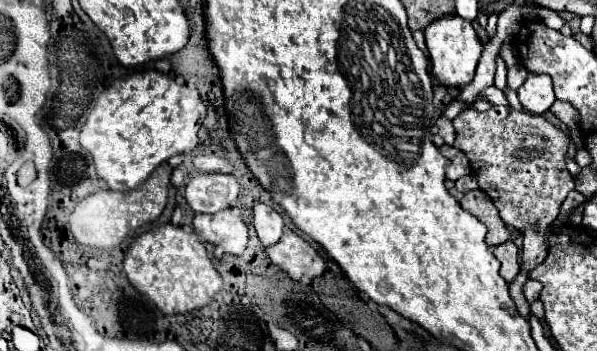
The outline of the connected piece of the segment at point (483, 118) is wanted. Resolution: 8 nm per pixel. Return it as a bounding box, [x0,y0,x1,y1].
[453,106,575,230]

